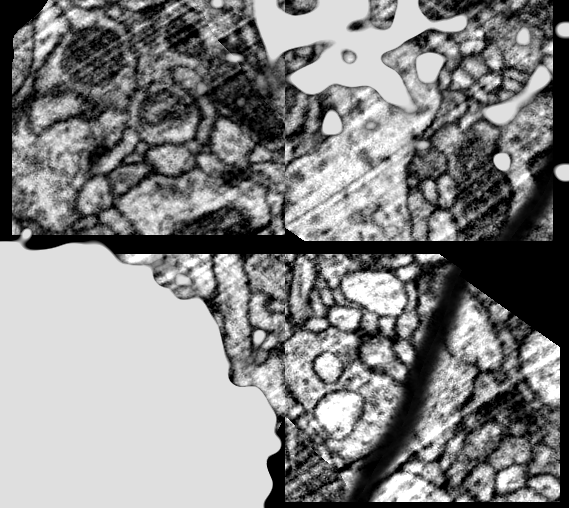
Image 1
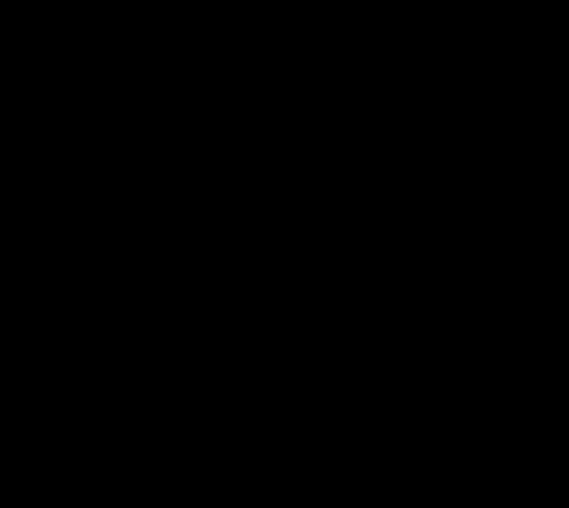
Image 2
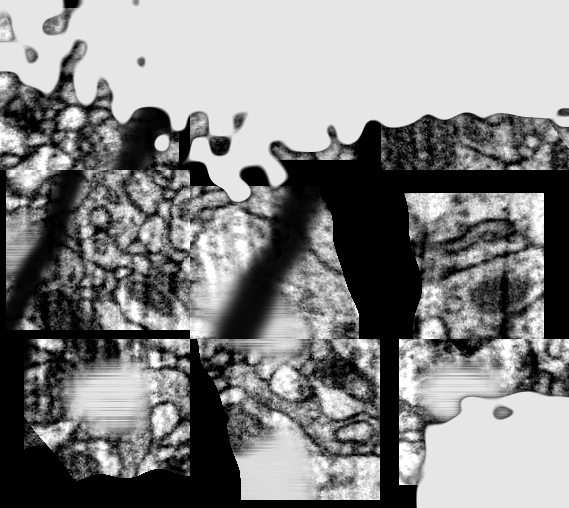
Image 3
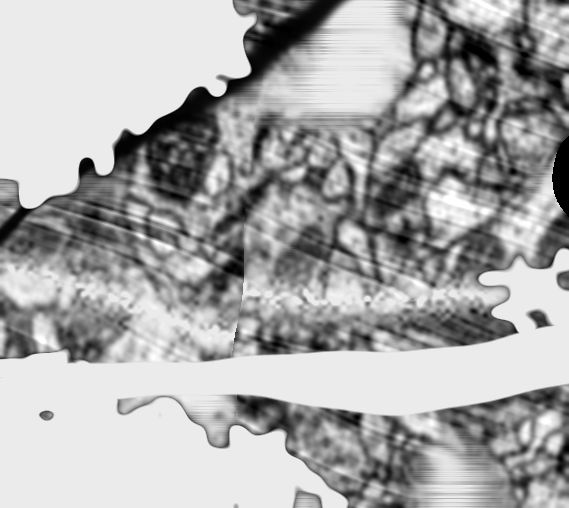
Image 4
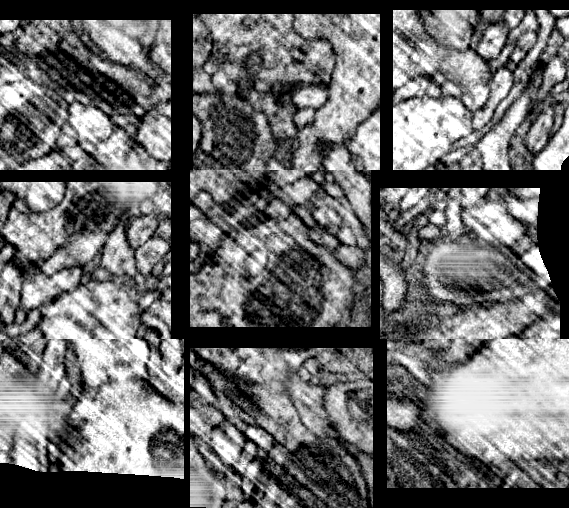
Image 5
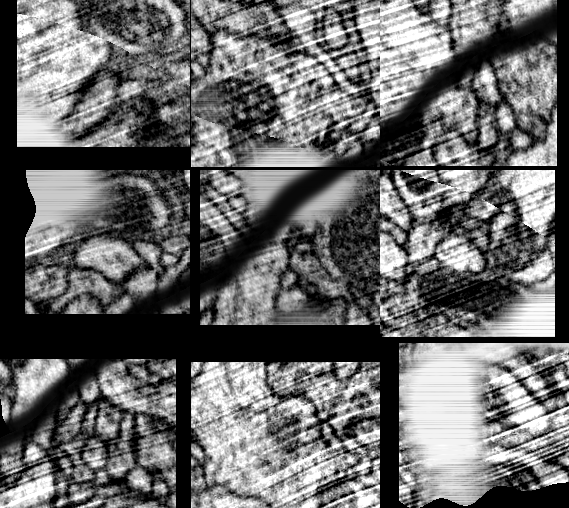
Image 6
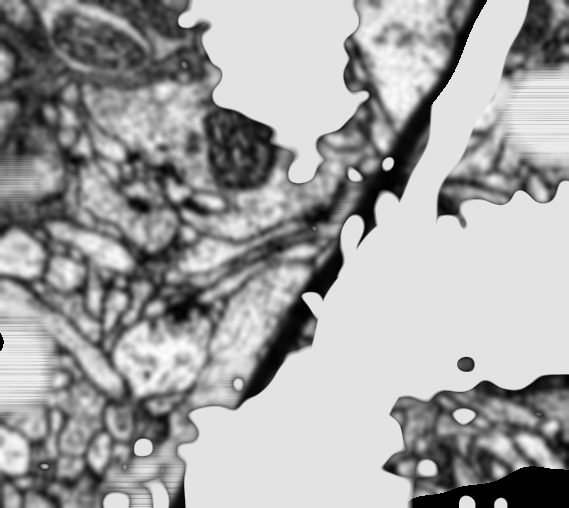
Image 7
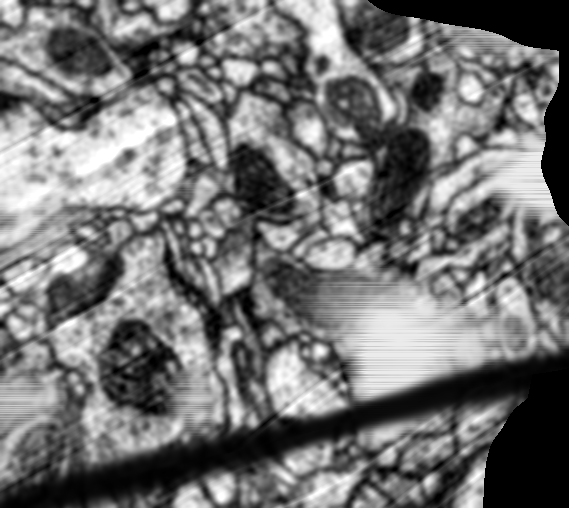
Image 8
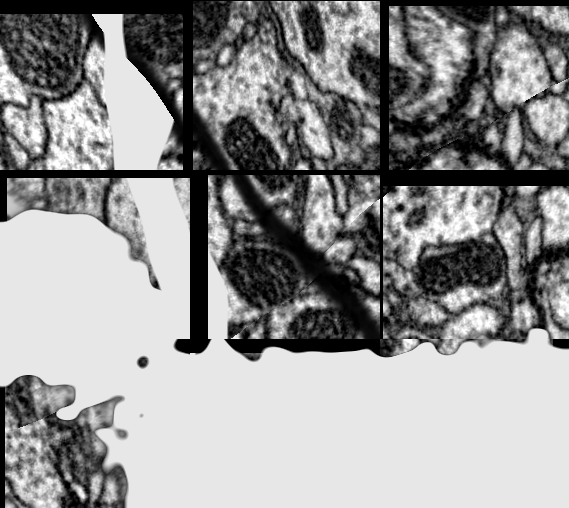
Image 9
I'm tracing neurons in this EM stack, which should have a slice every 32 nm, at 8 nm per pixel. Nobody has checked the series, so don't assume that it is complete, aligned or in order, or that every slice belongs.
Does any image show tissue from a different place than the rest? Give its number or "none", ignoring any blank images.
9

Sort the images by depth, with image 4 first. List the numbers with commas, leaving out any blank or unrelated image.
4, 5, 6, 3, 8, 1, 7

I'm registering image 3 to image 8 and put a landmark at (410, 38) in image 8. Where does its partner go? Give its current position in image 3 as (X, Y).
(105, 467)

